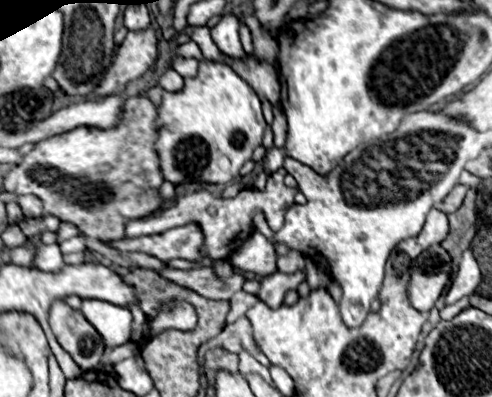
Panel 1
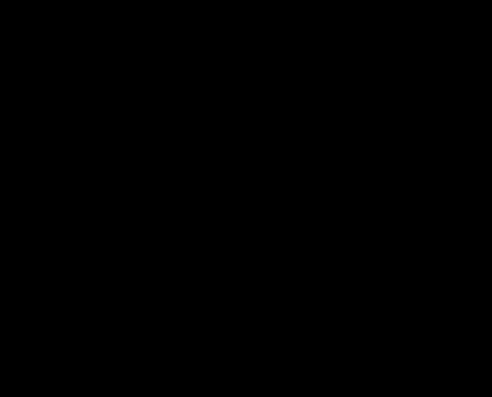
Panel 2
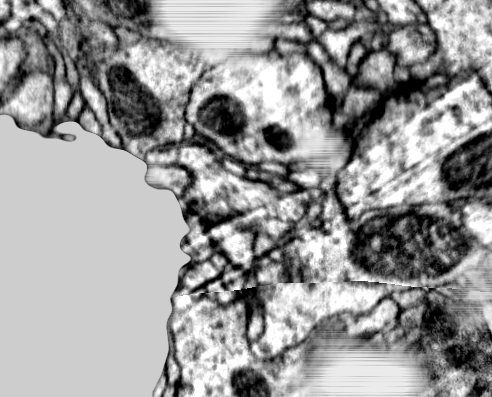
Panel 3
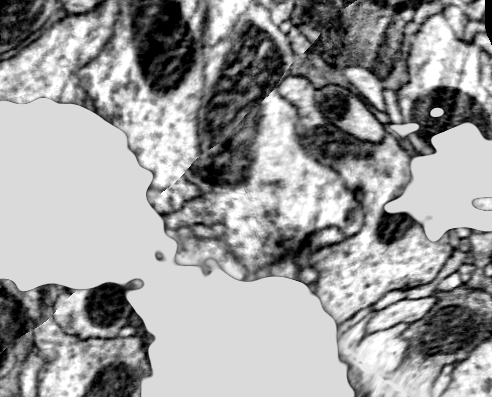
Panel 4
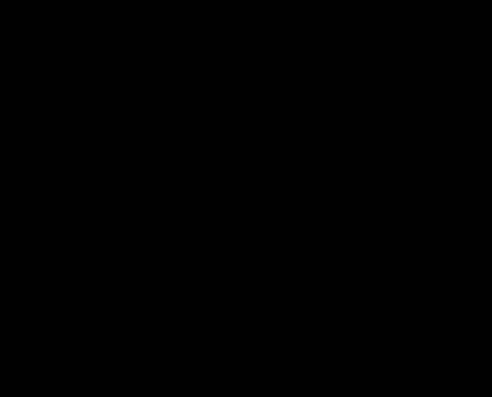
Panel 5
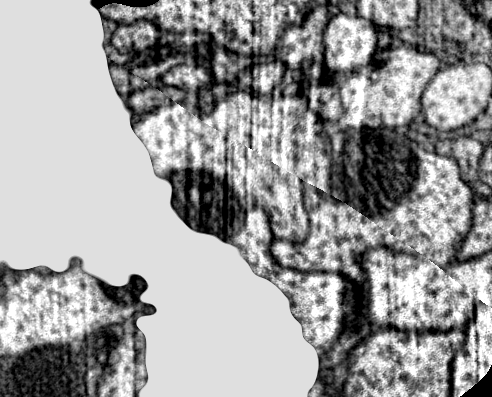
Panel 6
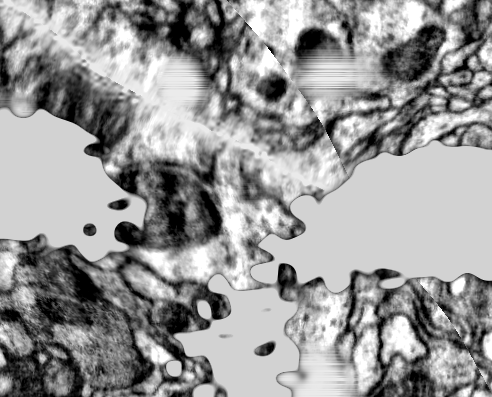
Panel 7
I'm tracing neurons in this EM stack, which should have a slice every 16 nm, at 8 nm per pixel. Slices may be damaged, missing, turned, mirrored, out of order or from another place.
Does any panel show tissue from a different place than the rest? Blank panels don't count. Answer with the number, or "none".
6

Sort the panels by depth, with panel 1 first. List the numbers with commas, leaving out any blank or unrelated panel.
1, 7, 4, 3

